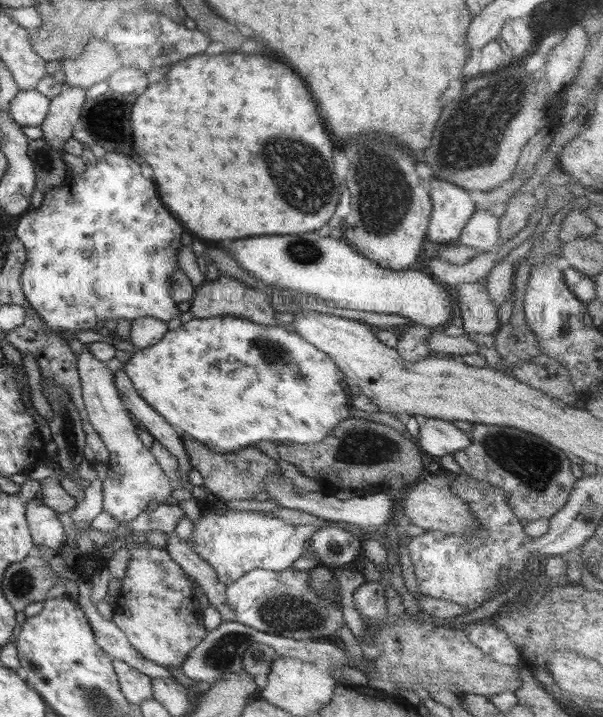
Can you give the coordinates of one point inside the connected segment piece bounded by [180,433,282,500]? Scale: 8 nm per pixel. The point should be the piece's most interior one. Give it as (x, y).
(239, 475)

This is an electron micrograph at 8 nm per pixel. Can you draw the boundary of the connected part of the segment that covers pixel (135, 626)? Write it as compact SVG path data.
M136 539L137 545L129 548L130 559L128 566L121 579L122 590L117 593L117 599L113 605L113 620L128 637L130 644L138 654L157 662L165 667L179 668L186 660L192 649L196 648L206 637L204 627L204 611L200 607L200 601L193 591L192 581L176 564L166 549L152 546L142 539Z

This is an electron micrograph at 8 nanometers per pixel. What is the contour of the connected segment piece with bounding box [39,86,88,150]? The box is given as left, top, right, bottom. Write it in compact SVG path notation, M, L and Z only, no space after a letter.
M66 87L50 103L48 114L39 124L43 139L54 150L63 150L66 141L72 137L72 130L79 127L86 89Z

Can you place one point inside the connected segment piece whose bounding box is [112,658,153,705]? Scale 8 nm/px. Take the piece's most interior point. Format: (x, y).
(136, 687)

